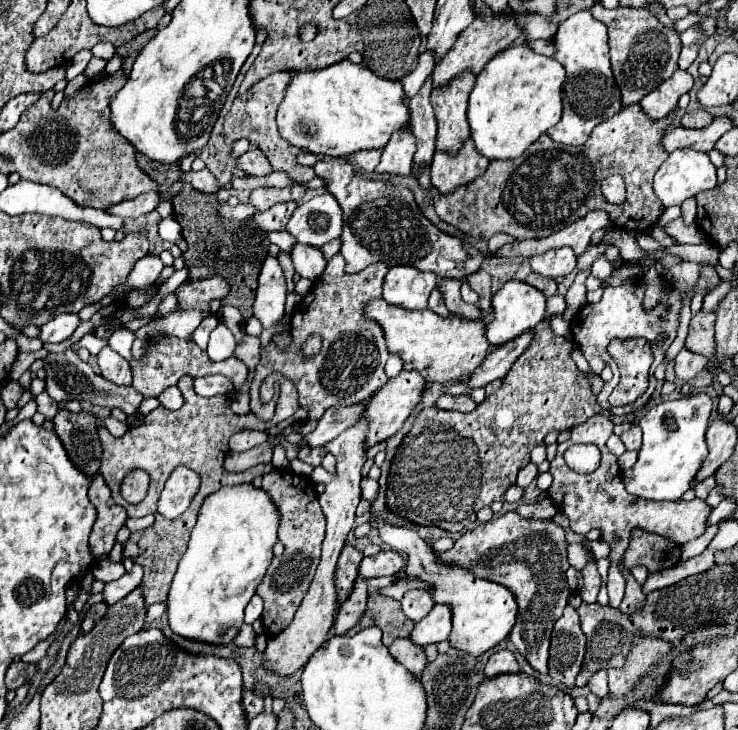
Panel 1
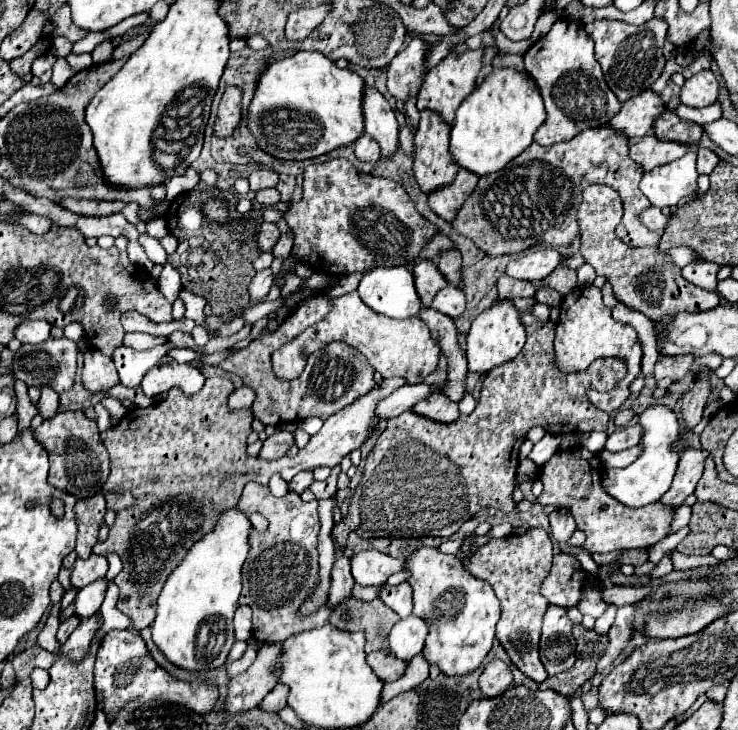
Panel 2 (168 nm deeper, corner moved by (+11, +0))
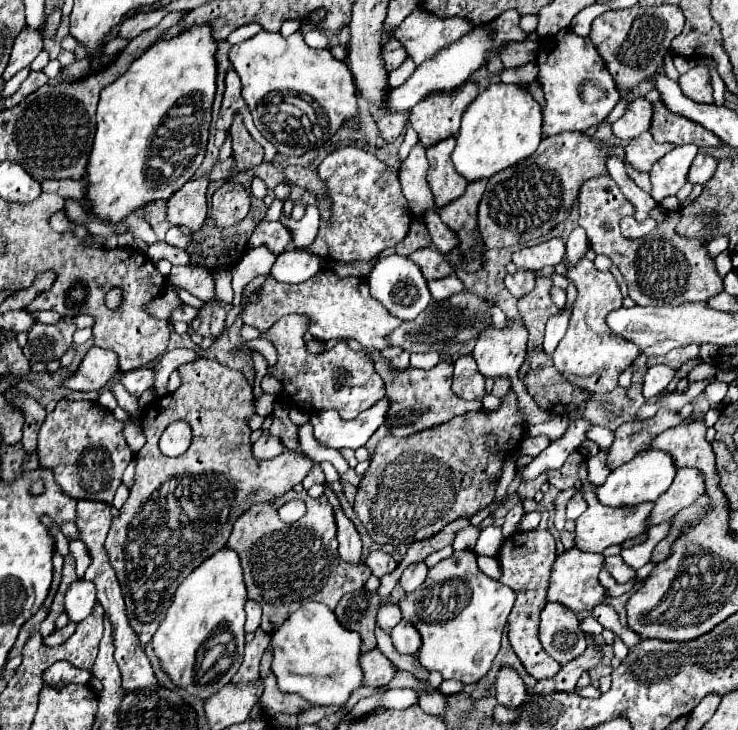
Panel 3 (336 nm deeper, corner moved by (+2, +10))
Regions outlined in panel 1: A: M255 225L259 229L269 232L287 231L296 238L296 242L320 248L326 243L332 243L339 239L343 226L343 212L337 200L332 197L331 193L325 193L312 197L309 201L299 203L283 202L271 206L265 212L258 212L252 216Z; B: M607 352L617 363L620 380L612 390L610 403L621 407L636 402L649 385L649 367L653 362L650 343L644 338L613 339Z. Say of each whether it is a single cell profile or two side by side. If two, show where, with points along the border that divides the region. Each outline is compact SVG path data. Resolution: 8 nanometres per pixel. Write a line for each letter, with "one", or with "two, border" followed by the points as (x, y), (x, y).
A: two, border (299, 203), (285, 224), (286, 230)
B: one

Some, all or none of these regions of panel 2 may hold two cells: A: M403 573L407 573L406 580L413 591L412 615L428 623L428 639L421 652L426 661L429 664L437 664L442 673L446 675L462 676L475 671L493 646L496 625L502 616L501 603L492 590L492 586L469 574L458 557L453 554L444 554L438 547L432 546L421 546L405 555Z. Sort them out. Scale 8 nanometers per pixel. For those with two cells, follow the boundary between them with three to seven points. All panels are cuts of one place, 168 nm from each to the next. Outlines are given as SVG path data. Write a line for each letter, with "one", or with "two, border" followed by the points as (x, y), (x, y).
A: one

